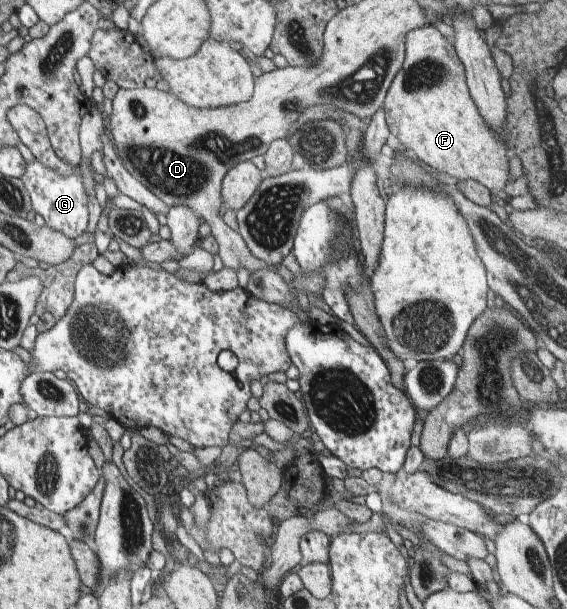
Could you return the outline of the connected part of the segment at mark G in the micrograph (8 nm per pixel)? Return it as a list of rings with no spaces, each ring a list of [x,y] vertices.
[[[38,160],[27,162],[25,174],[20,178],[30,195],[34,212],[44,218],[46,226],[59,230],[71,239],[80,236],[88,226],[88,196],[82,179],[82,176],[74,174],[58,175],[57,171],[44,166]]]

